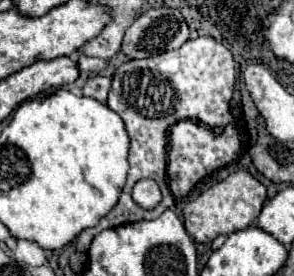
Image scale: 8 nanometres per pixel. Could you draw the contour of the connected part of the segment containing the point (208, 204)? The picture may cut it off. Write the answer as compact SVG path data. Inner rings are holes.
M234 171L224 181L206 189L198 199L184 207L184 227L198 243L210 243L218 235L230 235L250 227L266 201L266 187L246 171Z

